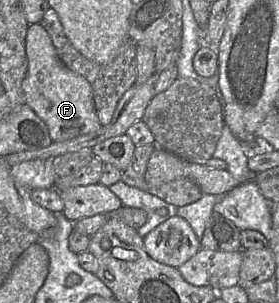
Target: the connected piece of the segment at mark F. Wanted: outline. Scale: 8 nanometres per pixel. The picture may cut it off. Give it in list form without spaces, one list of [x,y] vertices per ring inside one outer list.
[[[39,23],[29,24],[25,49],[28,68],[22,81],[23,102],[28,104],[46,123],[52,141],[66,141],[99,130],[102,125],[96,114],[90,83],[83,76],[71,71],[61,62],[51,37]]]

